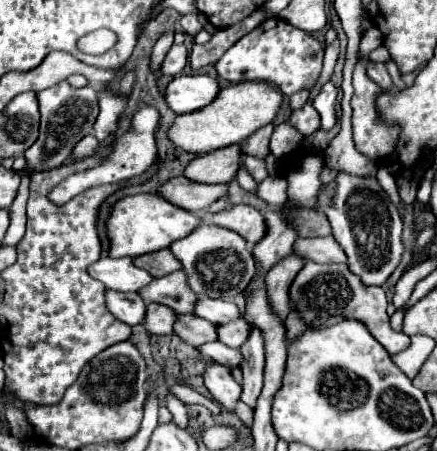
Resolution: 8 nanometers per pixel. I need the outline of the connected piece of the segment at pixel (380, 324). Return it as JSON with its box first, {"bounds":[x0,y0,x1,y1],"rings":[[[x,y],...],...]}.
{"bounds":[290,261,410,355],"rings":[[[306,261],[306,265],[296,275],[290,287],[290,305],[300,313],[304,323],[322,321],[336,315],[362,321],[368,327],[368,331],[374,335],[374,339],[380,341],[390,355],[396,355],[410,345],[408,335],[396,333],[390,327],[388,315],[386,315],[388,301],[382,287],[366,287],[354,273],[350,273],[348,265],[318,265],[318,263]]]}

